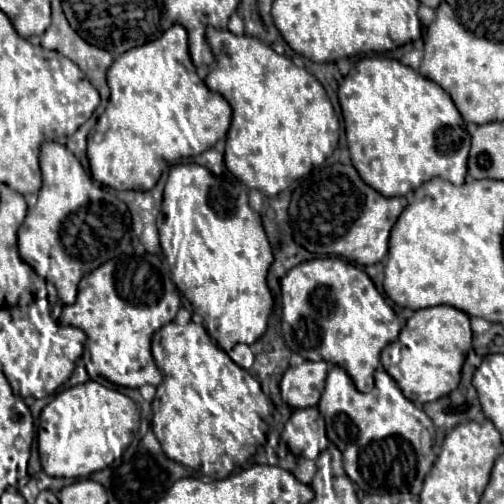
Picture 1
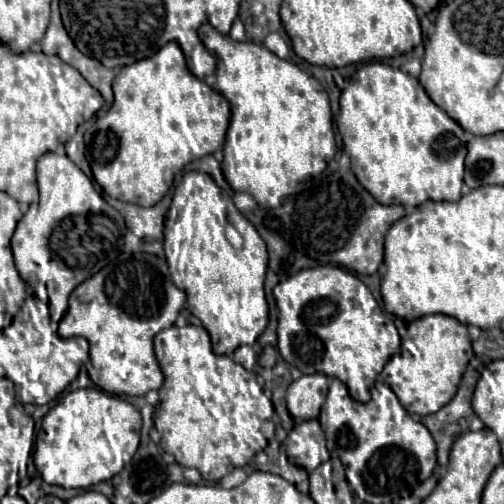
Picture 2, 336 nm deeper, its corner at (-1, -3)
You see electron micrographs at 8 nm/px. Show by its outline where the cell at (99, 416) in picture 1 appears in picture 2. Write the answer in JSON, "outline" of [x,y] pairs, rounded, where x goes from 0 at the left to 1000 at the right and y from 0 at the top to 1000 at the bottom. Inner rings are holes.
{"outline":[[[159,770],[135,778],[83,833],[83,849],[71,859],[67,921],[83,940],[91,960],[111,960],[123,968],[175,968],[183,960],[218,952],[230,944],[250,913],[266,905],[278,879],[282,829],[278,817],[236,786],[216,784],[194,770]]]}

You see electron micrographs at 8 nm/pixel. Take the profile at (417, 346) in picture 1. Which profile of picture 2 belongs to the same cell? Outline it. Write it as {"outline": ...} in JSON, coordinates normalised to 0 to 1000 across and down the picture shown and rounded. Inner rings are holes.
{"outline":[[[857,623],[821,635],[808,649],[808,661],[798,671],[794,698],[770,716],[750,754],[786,774],[790,794],[806,817],[849,825],[885,806],[905,782],[917,742],[940,706],[937,679],[929,671],[929,651],[905,631],[881,623]]]}

